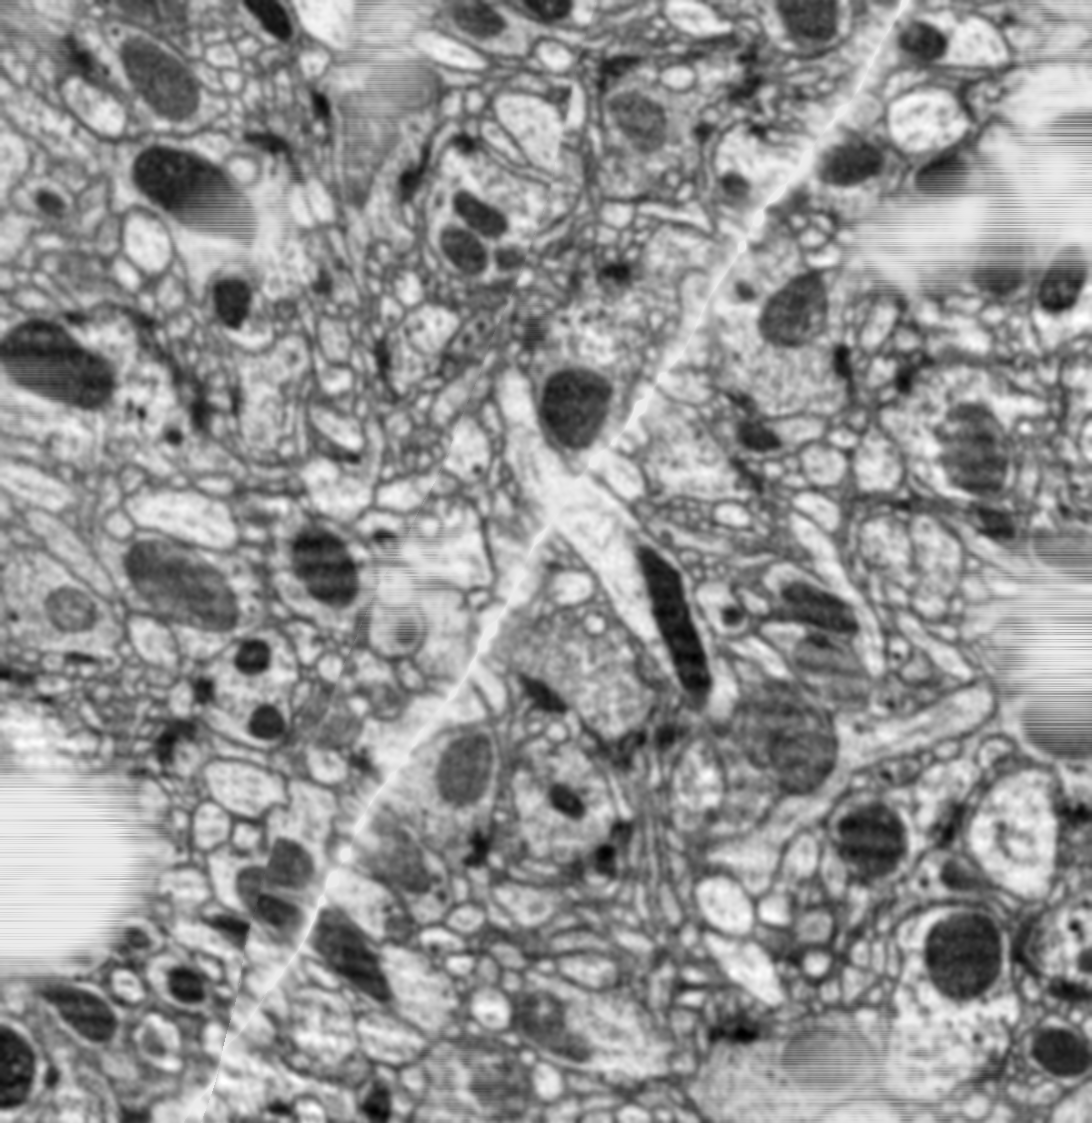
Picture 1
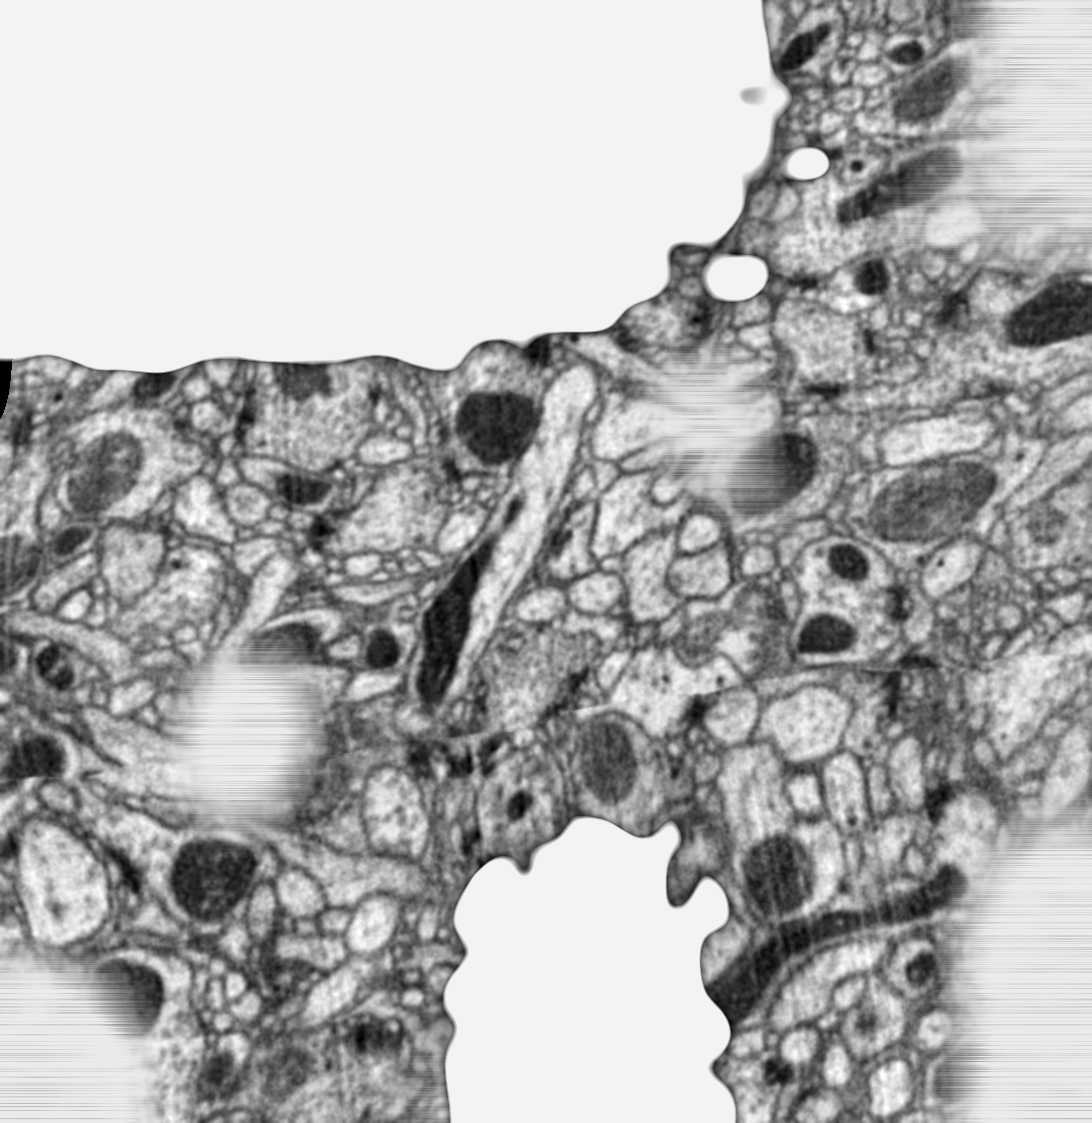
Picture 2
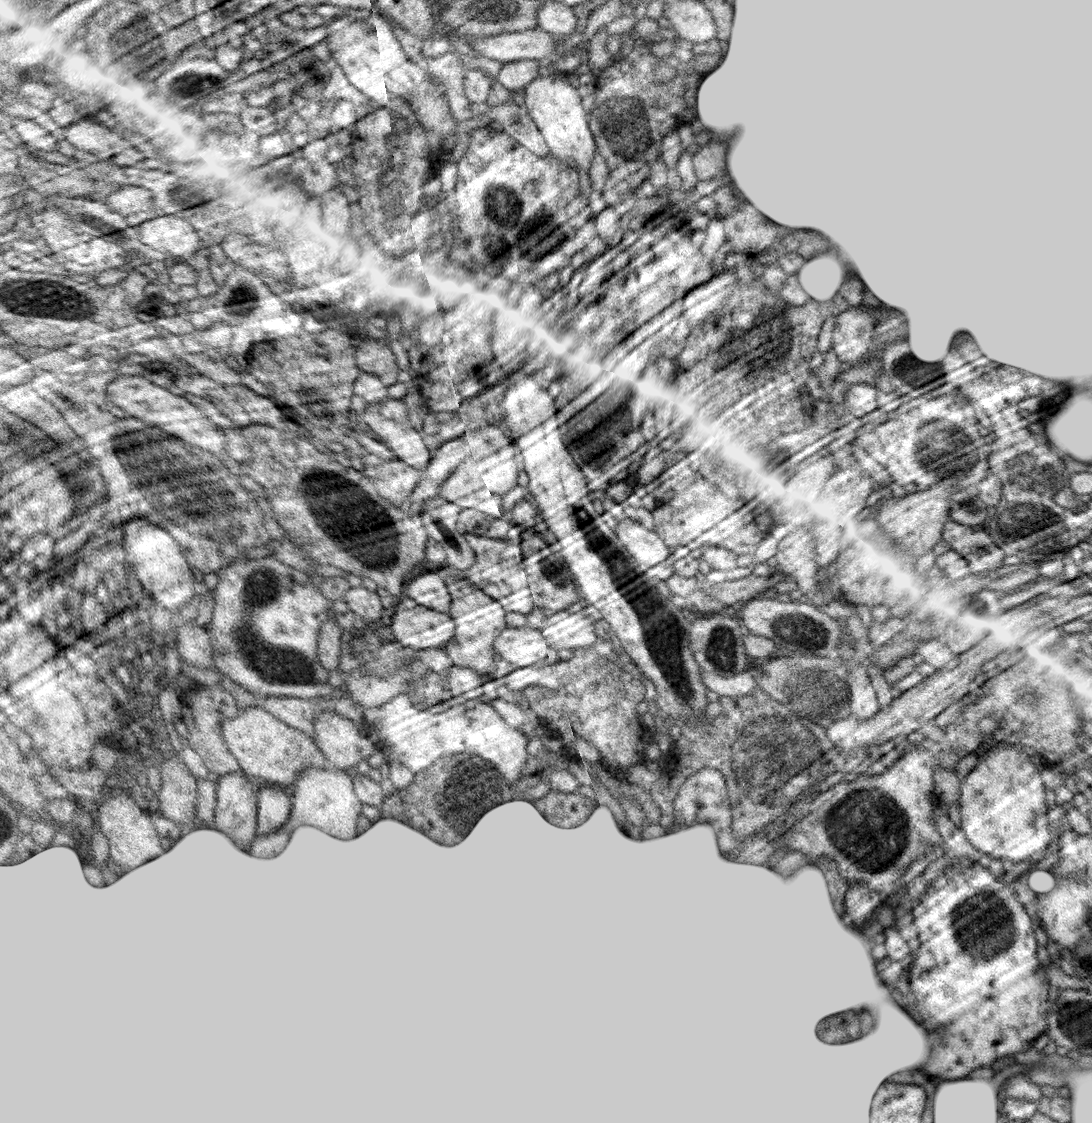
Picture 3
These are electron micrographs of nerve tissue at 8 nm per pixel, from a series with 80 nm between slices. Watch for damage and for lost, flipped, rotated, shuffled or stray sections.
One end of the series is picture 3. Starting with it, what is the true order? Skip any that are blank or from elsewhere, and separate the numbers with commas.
3, 2, 1

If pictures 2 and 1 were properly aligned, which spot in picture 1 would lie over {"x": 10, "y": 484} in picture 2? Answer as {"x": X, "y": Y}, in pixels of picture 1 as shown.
{"x": 1064, "y": 464}

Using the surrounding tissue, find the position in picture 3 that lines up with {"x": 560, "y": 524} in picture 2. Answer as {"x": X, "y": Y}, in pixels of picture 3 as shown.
{"x": 546, "y": 551}

